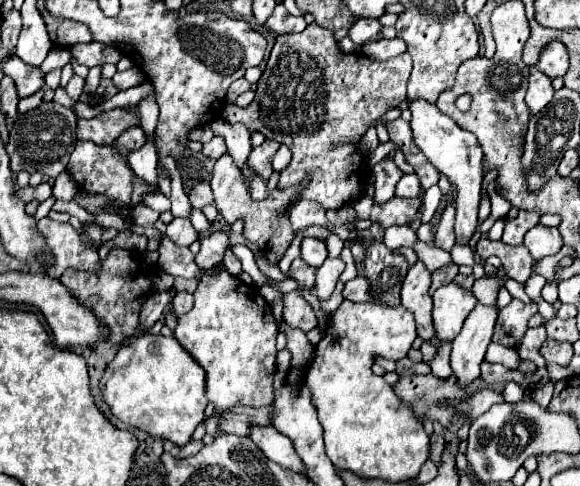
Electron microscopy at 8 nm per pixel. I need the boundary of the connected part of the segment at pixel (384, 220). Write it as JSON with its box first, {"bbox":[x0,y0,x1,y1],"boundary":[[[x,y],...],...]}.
{"bbox":[371,199,423,227],"boundary":[[[391,199],[383,205],[373,205],[371,211],[371,221],[377,221],[383,227],[391,225],[407,225],[421,221],[421,209],[423,203],[421,199]]]}

